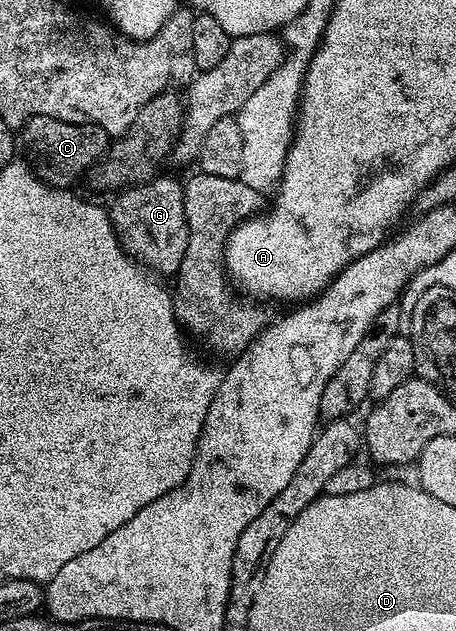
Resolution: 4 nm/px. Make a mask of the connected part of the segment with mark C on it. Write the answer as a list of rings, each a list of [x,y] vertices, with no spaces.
[[[34,116],[21,129],[21,148],[27,151],[26,159],[35,175],[51,187],[64,190],[75,186],[71,184],[78,182],[83,171],[84,175],[102,161],[108,143],[107,132],[95,124],[61,122],[48,116]]]

